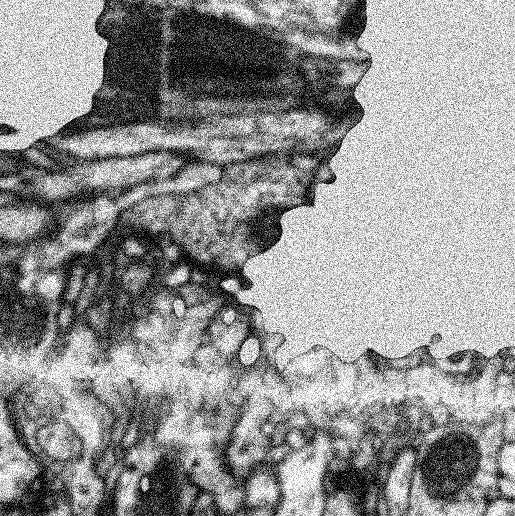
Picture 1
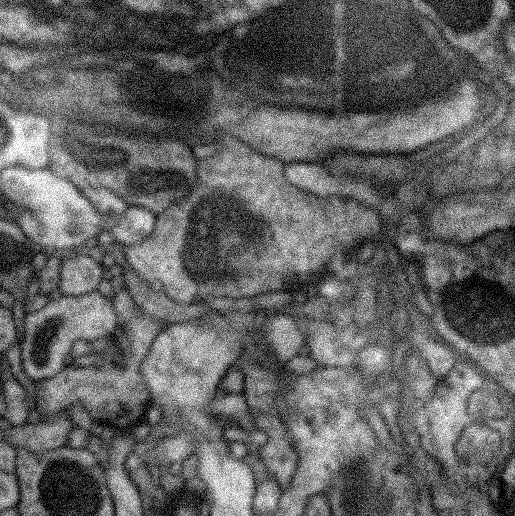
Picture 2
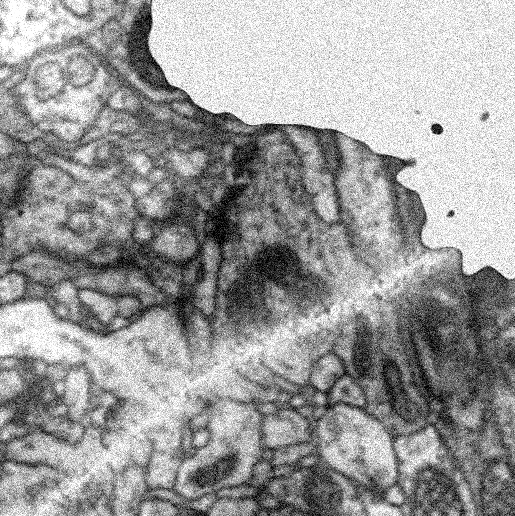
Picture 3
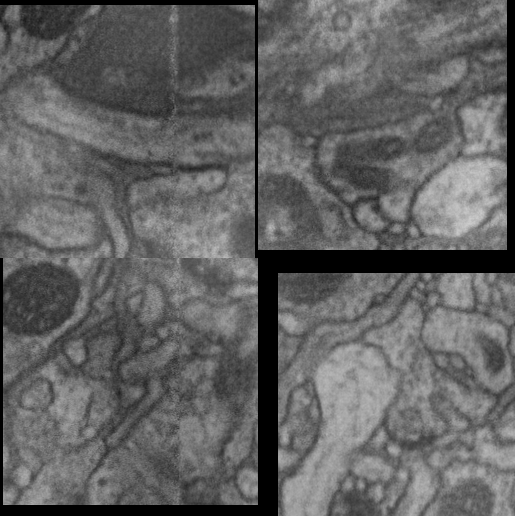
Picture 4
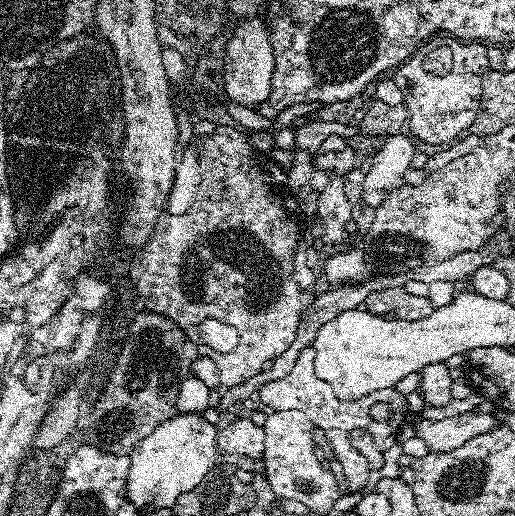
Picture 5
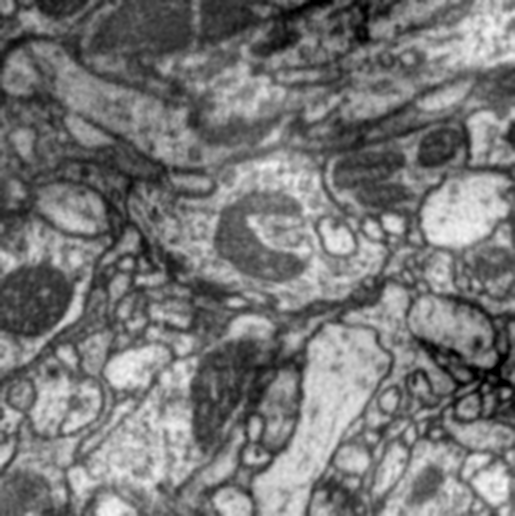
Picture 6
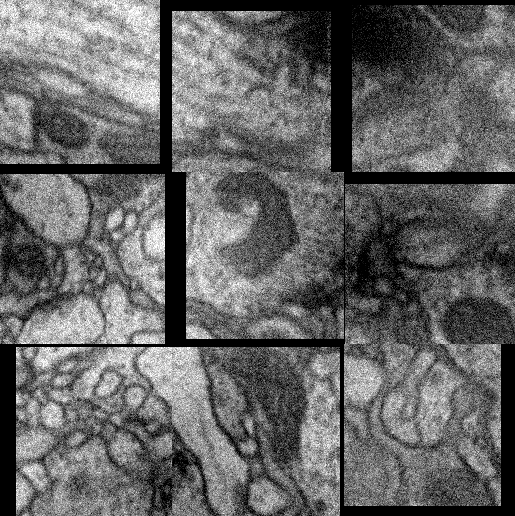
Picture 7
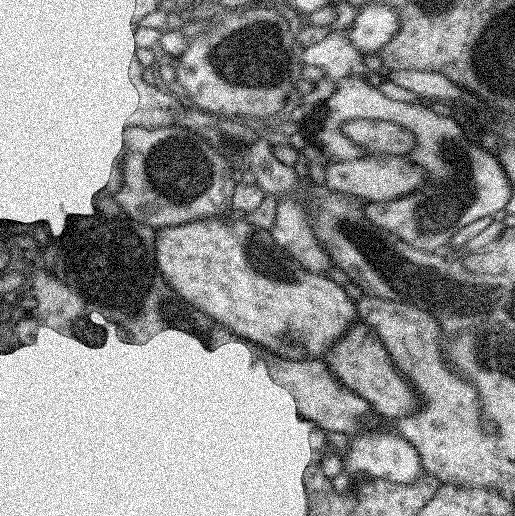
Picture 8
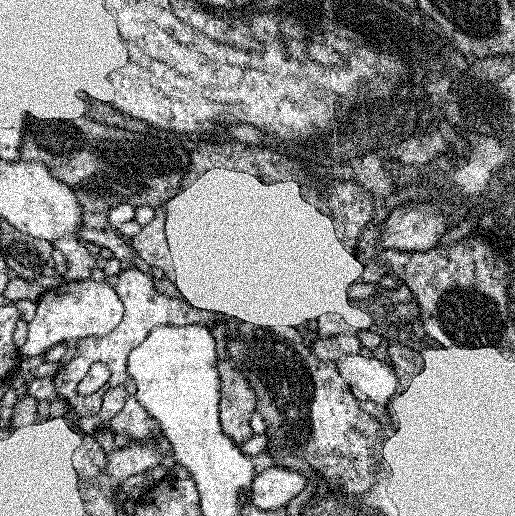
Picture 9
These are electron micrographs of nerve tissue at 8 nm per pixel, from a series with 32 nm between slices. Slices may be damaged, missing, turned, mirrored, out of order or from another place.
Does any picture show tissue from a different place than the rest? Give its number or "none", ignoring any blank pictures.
8

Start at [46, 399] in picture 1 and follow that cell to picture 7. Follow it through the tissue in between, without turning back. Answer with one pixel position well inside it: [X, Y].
[440, 498]

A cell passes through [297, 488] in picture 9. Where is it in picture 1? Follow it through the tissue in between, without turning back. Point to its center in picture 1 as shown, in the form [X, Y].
[263, 488]

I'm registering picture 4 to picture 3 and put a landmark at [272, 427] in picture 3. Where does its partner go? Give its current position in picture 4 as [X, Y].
[452, 300]

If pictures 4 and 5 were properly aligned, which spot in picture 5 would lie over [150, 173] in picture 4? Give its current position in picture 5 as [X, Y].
[184, 141]

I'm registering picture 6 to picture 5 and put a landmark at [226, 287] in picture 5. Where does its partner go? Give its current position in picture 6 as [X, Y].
[284, 236]

